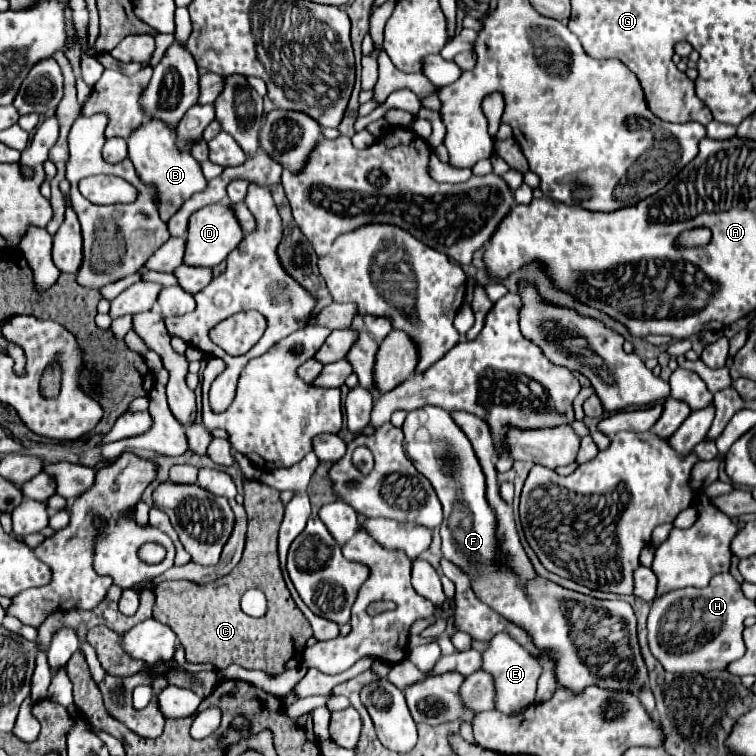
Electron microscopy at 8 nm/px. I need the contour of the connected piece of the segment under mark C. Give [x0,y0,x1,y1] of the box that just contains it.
[158,480,312,676]

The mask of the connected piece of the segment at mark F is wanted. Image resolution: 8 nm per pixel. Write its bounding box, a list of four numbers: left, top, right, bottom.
[402,406,648,694]

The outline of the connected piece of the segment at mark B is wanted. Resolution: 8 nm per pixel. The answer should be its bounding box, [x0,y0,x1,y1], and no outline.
[128,120,206,222]

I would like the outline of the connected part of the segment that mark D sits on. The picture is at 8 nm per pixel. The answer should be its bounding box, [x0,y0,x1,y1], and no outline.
[184,204,242,268]

